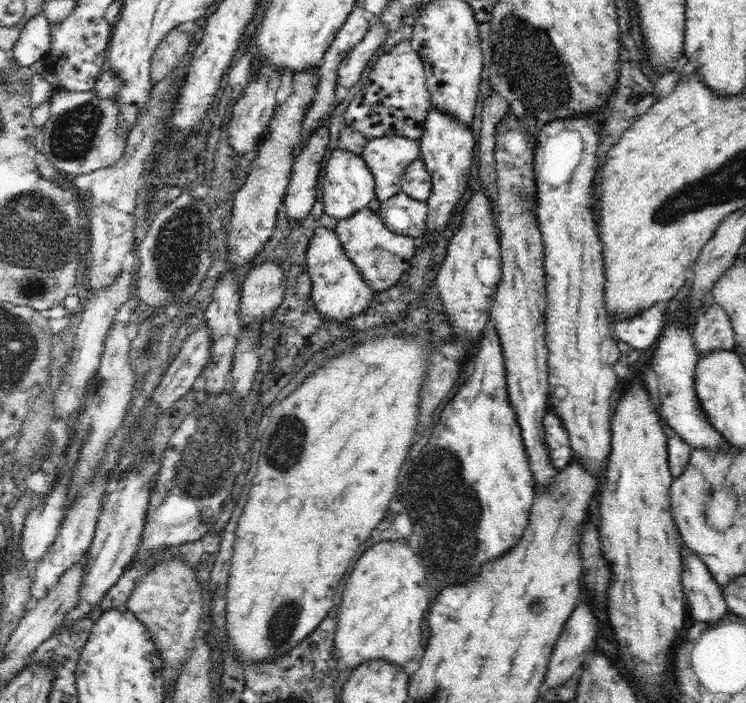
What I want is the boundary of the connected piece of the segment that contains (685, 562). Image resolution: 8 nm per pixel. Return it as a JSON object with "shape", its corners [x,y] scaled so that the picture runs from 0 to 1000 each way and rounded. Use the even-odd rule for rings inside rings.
{"shape":[[[912,768],[914,791],[914,834],[920,848],[920,863],[930,882],[958,886],[976,871],[968,836],[956,822],[946,802],[925,778]]]}

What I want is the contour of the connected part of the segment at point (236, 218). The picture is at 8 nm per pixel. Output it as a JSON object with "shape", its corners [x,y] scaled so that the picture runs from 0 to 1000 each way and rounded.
{"shape":[[[416,94],[391,111],[391,134],[362,169],[362,185],[347,206],[342,225],[335,228],[332,256],[314,276],[314,299],[304,336],[306,367],[311,376],[328,376],[349,361],[370,324],[374,293],[379,290],[397,215],[406,199],[410,159],[421,144],[428,119],[428,97]]]}

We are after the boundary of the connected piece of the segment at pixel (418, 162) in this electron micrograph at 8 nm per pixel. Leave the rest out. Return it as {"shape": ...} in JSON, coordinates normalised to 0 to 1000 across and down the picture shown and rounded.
{"shape":[[[566,223],[554,228],[540,245],[538,272],[560,286],[574,286],[579,276],[579,249],[574,245]]]}

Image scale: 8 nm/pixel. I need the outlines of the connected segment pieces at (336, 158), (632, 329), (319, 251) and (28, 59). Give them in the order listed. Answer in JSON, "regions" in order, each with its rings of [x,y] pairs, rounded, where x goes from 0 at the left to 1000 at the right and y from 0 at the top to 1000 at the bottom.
{"regions":[[[[456,209],[445,215],[437,245],[434,245],[432,267],[434,267],[434,300],[452,313],[480,303],[480,299],[491,296],[503,282],[501,249],[488,229],[488,223]]],[[[877,434],[846,451],[819,457],[820,472],[826,482],[851,498],[878,495],[889,472],[890,452],[890,447]]],[[[430,319],[424,323],[409,363],[413,390],[418,400],[418,424],[432,451],[440,451],[442,457],[466,457],[469,451],[479,450],[492,440],[501,411],[485,397],[483,383],[461,358],[449,327]]],[[[56,17],[40,26],[17,65],[19,85],[25,94],[40,95],[56,84],[67,65],[67,37]]]]}

